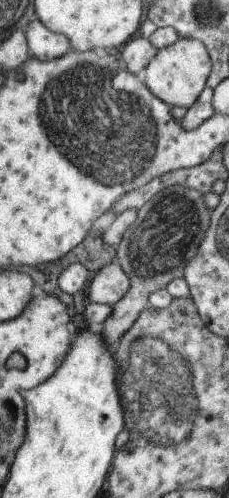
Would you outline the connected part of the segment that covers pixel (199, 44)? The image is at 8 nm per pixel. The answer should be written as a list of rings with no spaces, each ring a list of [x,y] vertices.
[[[181,37],[170,47],[157,51],[157,54],[151,59],[151,62],[145,67],[145,84],[151,92],[173,106],[182,106],[185,108],[193,107],[198,102],[207,76],[209,76],[209,54],[203,41]]]

